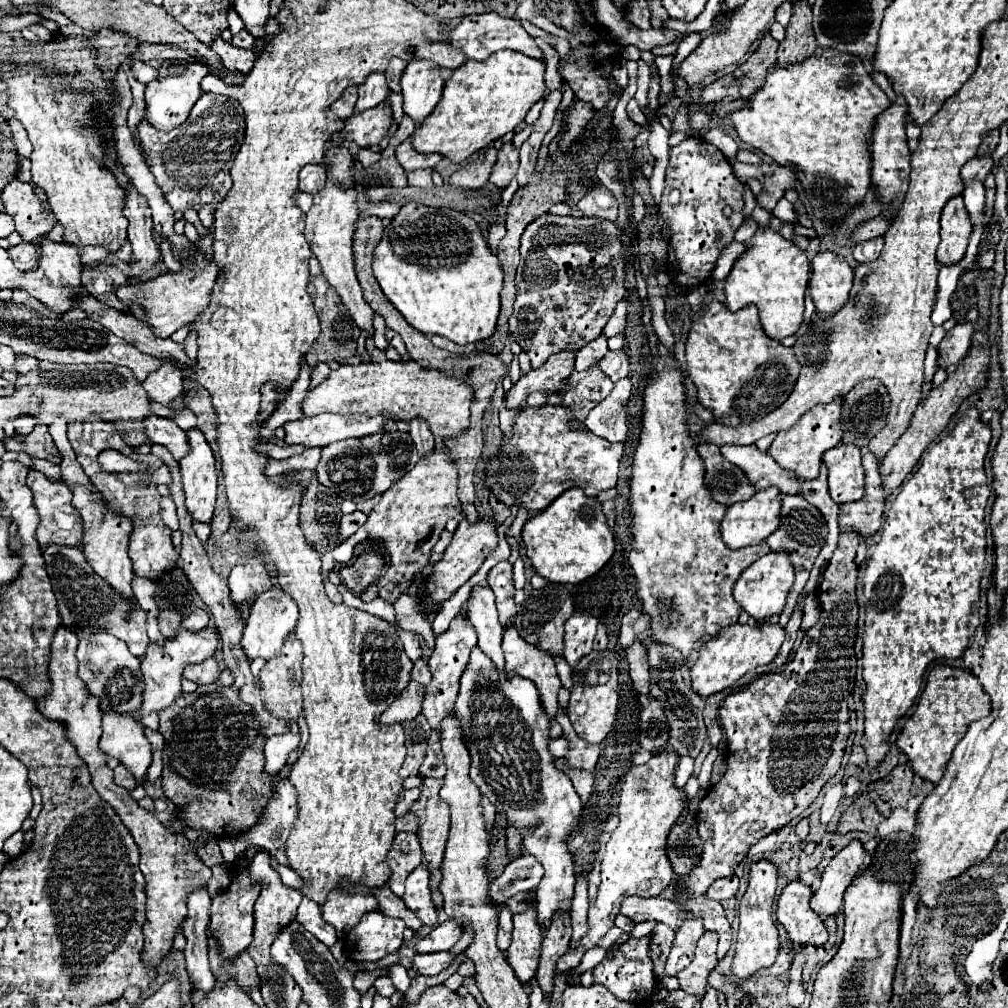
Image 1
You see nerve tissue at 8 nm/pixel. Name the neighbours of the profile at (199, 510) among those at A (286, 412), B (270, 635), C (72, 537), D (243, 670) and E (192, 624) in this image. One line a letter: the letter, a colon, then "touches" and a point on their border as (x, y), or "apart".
A: apart
B: apart
C: apart
D: touches (183, 492)
E: apart

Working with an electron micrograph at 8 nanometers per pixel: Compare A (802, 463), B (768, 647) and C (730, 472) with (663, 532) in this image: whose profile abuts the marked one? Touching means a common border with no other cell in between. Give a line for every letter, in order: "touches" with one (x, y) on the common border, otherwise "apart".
A: apart
B: touches (724, 629)
C: touches (704, 478)

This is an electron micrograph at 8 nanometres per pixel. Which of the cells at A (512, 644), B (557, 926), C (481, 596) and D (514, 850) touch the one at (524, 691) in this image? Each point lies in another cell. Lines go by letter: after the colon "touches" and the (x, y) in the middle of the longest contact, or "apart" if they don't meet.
A: touches (537, 691)
B: touches (554, 916)
C: touches (490, 659)
D: touches (520, 831)

